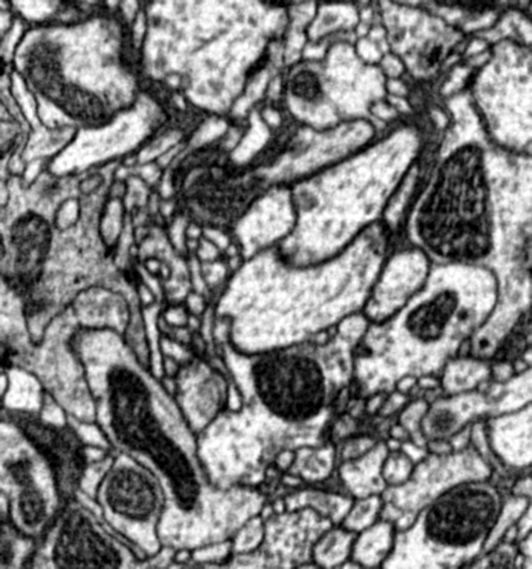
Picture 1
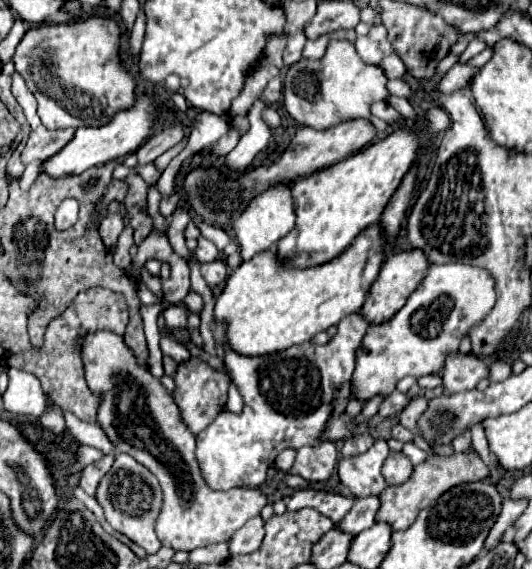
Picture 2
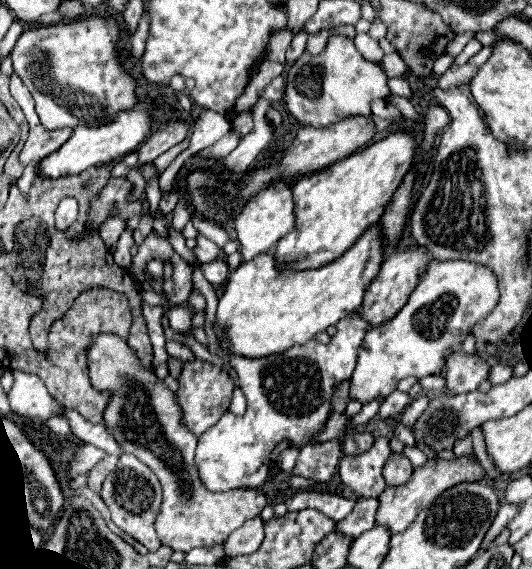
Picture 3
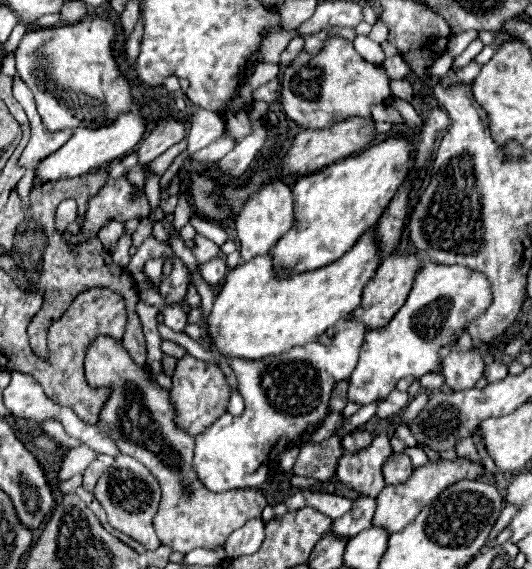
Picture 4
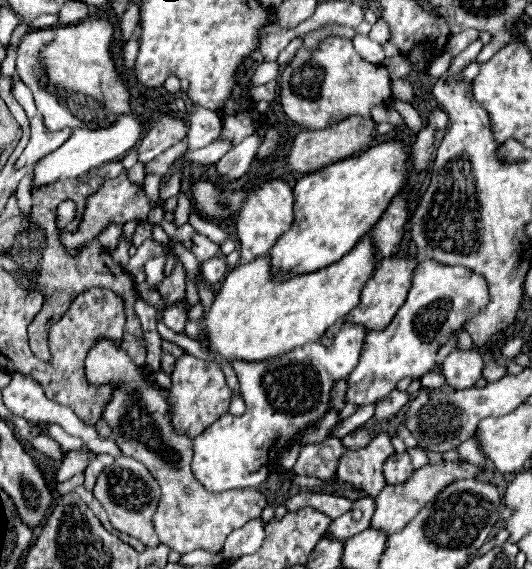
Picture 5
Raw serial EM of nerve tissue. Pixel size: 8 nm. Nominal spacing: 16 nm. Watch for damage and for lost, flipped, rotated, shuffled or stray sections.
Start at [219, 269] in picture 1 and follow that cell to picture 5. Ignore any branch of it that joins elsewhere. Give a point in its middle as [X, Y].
[215, 269]

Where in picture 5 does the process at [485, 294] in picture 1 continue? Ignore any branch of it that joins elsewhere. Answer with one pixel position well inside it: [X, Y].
[442, 297]

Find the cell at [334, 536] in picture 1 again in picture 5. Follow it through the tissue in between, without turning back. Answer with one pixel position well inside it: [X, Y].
[326, 559]

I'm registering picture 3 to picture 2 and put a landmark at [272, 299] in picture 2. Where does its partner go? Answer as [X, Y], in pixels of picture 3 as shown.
[273, 299]

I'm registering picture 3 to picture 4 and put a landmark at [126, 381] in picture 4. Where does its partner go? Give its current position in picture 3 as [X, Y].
[131, 382]

